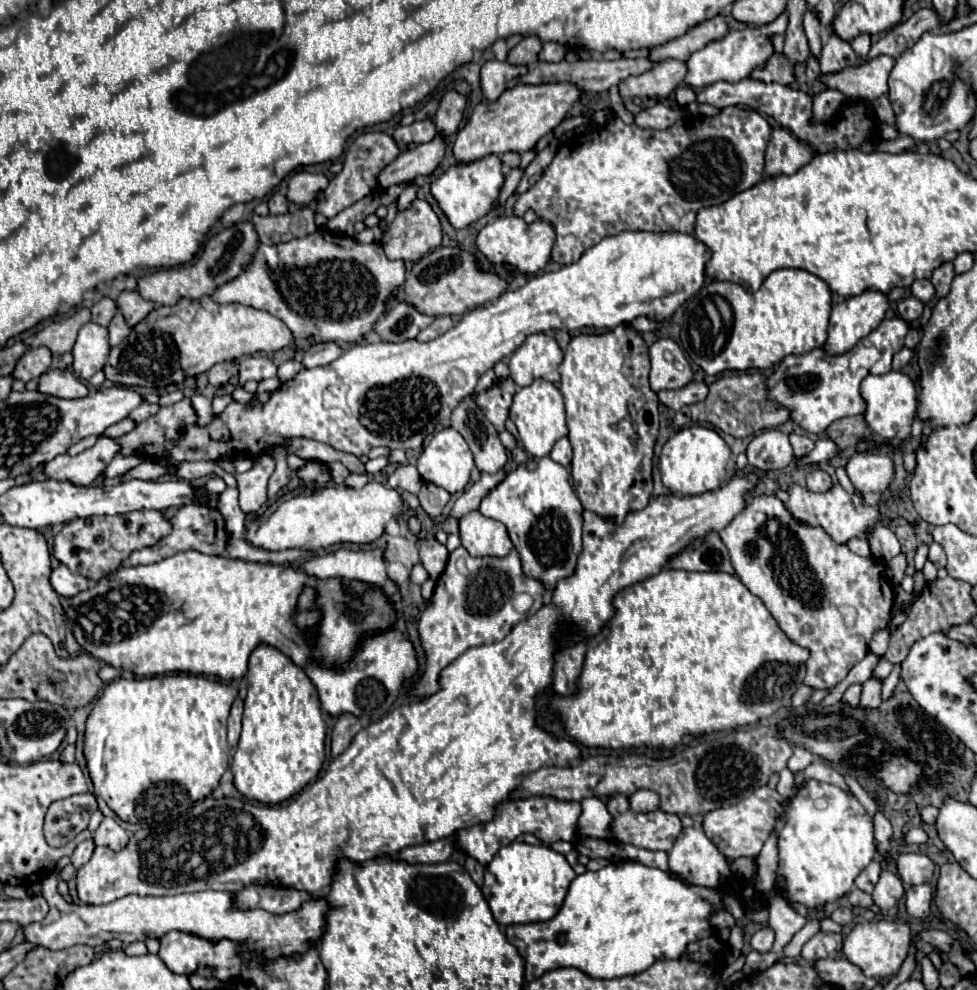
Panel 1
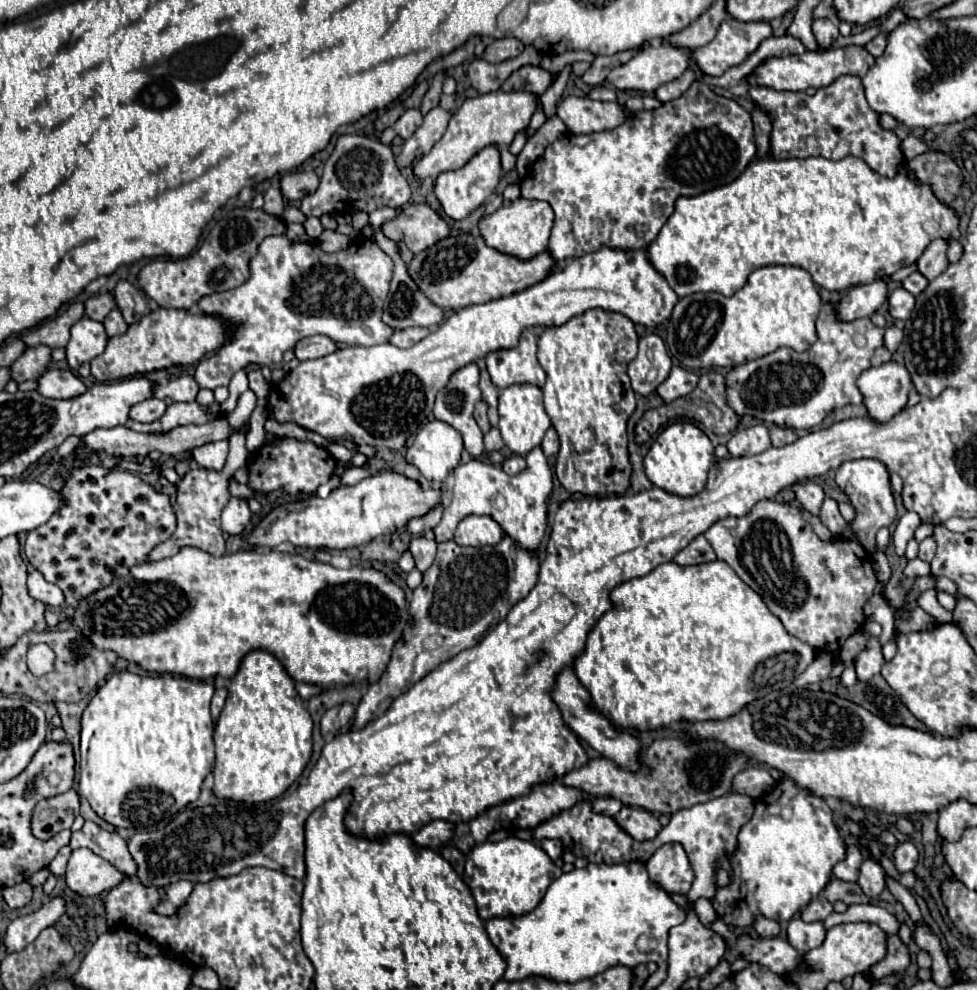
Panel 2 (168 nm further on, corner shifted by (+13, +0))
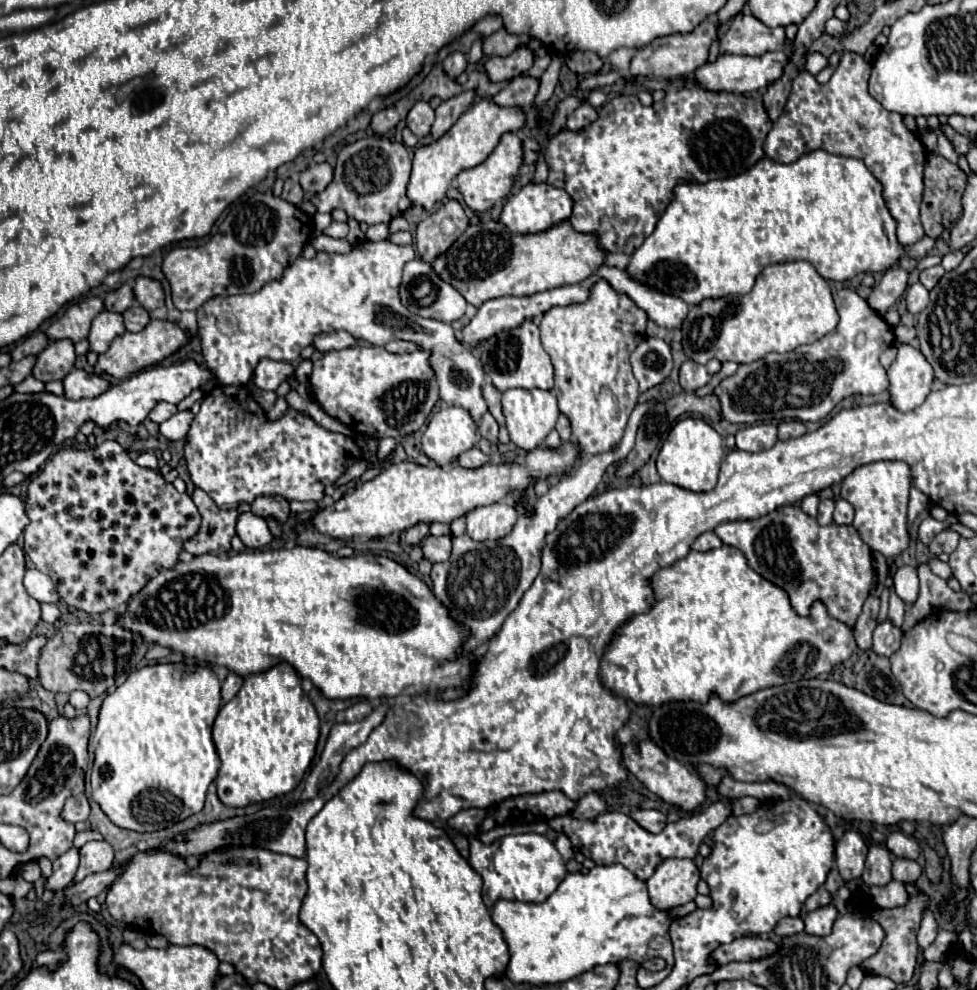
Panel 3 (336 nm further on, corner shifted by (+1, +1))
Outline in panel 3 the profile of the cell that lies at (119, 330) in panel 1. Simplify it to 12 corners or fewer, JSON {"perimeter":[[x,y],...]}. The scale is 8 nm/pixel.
{"perimeter":[[139,304],[123,312],[129,332],[143,330],[151,320],[149,312]]}

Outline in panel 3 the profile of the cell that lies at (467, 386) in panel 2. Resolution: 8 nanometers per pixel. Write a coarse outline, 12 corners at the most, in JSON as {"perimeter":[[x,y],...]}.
{"perimeter":[[413,246],[299,256],[215,296],[197,338],[221,384],[347,330],[429,352],[439,398],[479,422],[483,366],[399,300]]}

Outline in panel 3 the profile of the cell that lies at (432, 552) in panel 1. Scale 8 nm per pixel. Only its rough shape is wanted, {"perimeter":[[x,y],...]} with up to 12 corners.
{"perimeter":[[427,536],[421,548],[429,562],[451,556],[451,536]]}

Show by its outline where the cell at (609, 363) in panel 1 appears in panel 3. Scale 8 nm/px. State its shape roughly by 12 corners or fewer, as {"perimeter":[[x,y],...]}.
{"perimeter":[[599,278],[541,316],[581,454],[611,450],[639,398],[647,314]]}

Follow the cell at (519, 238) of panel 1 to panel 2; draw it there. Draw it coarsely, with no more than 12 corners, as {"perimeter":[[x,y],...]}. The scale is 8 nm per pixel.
{"perimeter":[[517,199],[479,221],[485,243],[529,261],[545,251],[553,209]]}

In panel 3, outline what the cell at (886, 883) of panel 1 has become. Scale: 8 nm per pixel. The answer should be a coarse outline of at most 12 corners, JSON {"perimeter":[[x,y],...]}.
{"perimeter":[[873,844],[861,880],[885,886],[891,880],[891,852]]}

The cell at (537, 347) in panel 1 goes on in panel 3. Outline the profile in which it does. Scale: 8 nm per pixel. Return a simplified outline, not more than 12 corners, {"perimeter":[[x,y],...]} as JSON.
{"perimeter":[[531,320],[481,344],[493,386],[553,390],[553,366]]}

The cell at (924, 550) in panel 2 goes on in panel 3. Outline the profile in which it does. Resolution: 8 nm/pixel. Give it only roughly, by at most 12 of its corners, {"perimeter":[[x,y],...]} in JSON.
{"perimeter":[[943,530],[931,540],[933,556],[951,554],[959,544],[955,530]]}

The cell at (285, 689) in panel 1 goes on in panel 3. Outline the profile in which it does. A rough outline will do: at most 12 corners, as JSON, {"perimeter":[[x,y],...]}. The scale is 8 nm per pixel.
{"perimeter":[[291,664],[247,676],[213,722],[225,806],[303,780],[319,718]]}

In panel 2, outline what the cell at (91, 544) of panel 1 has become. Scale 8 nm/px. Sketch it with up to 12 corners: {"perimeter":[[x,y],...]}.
{"perimeter":[[101,465],[27,535],[67,599],[109,585],[175,531],[169,497]]}

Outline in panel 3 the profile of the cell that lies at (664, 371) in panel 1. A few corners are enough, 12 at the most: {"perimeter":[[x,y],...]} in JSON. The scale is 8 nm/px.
{"perimeter":[[643,338],[631,352],[641,392],[661,384],[673,368],[669,344]]}

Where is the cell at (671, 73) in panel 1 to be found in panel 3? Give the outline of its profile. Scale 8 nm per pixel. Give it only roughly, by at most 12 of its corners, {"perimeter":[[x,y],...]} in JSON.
{"perimeter":[[717,26],[653,40],[631,60],[633,76],[677,78],[707,62]]}

